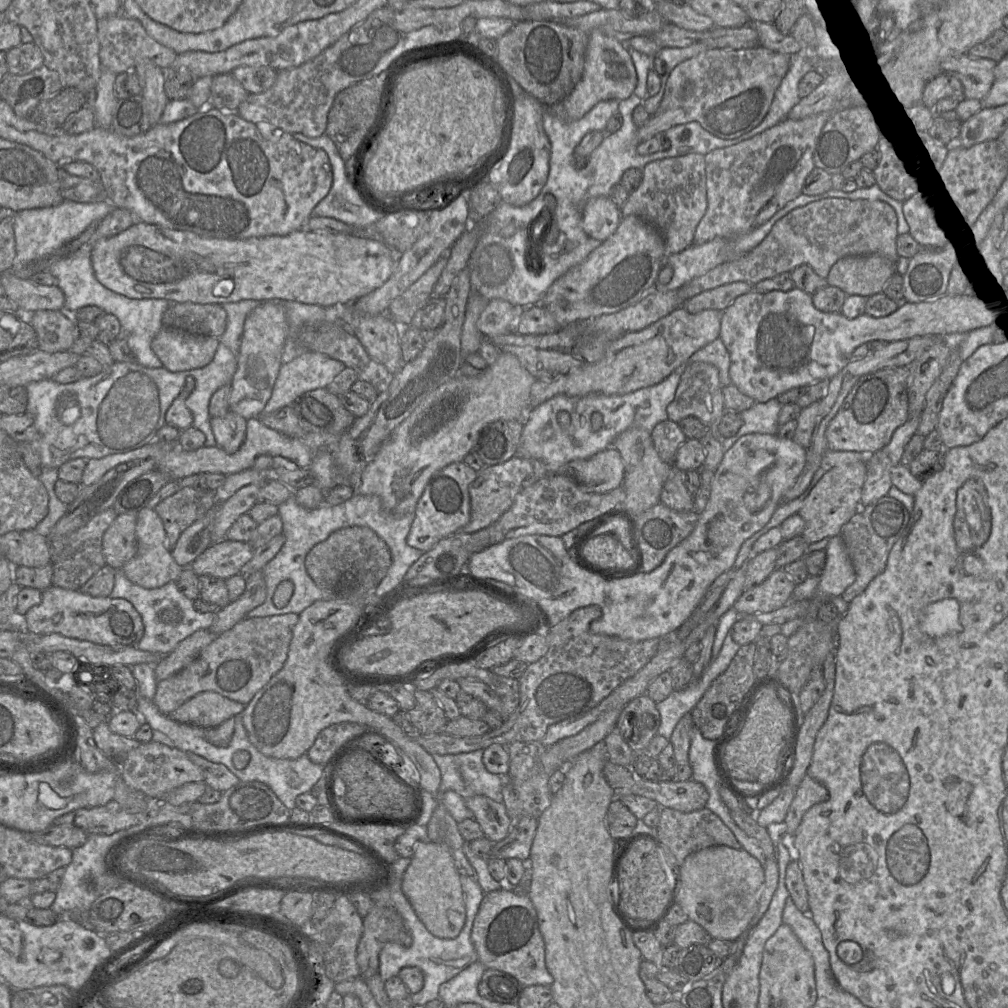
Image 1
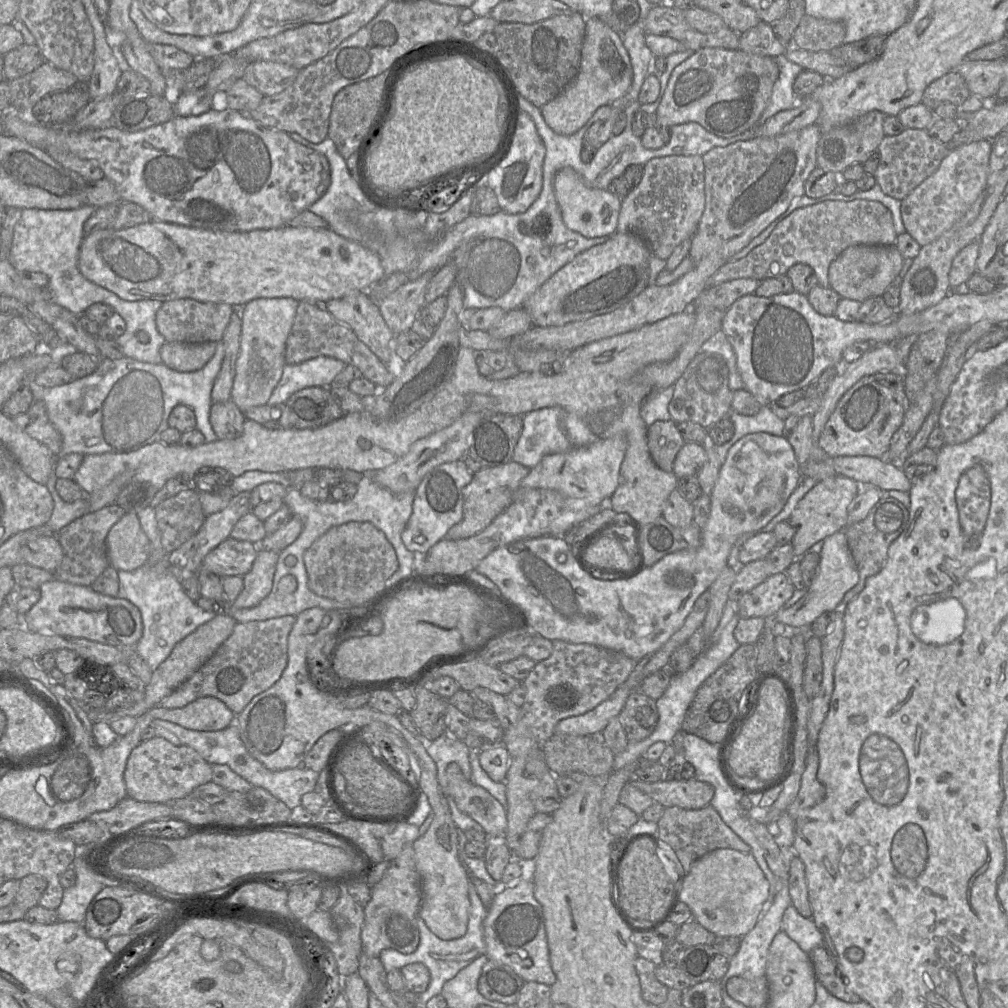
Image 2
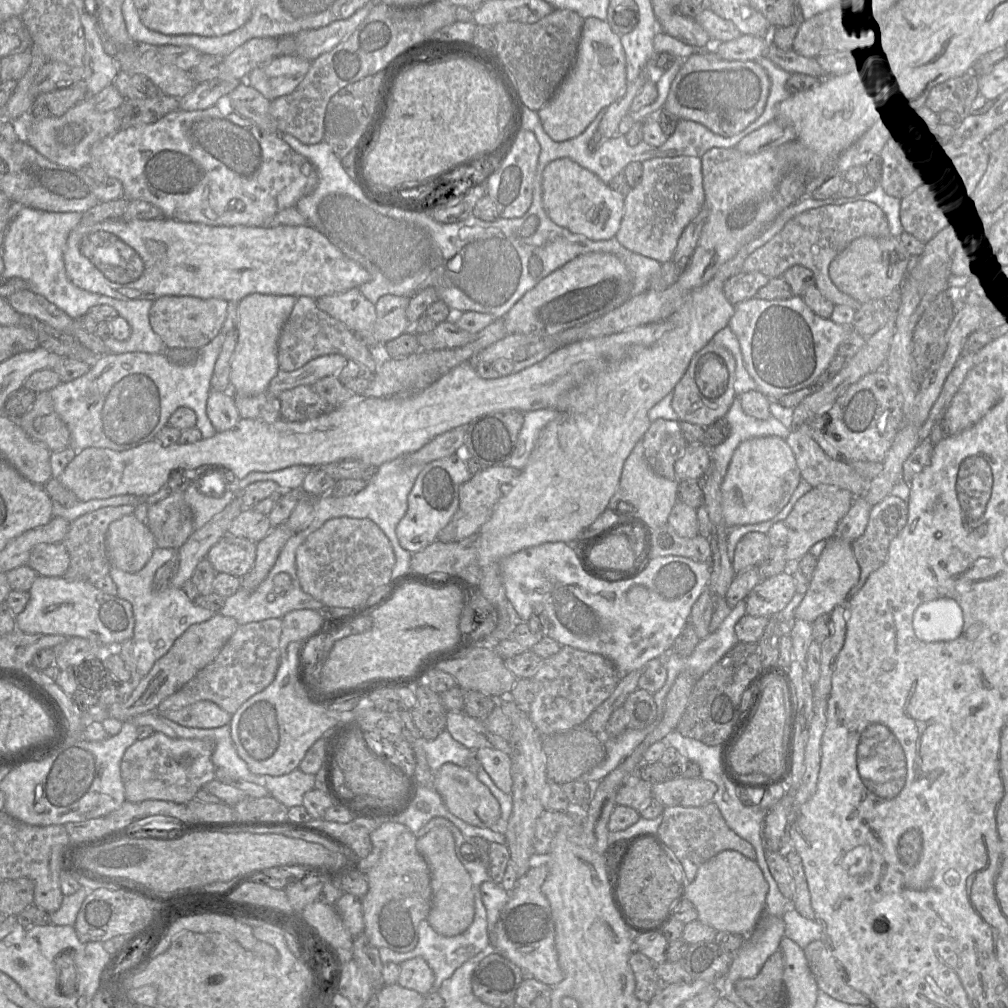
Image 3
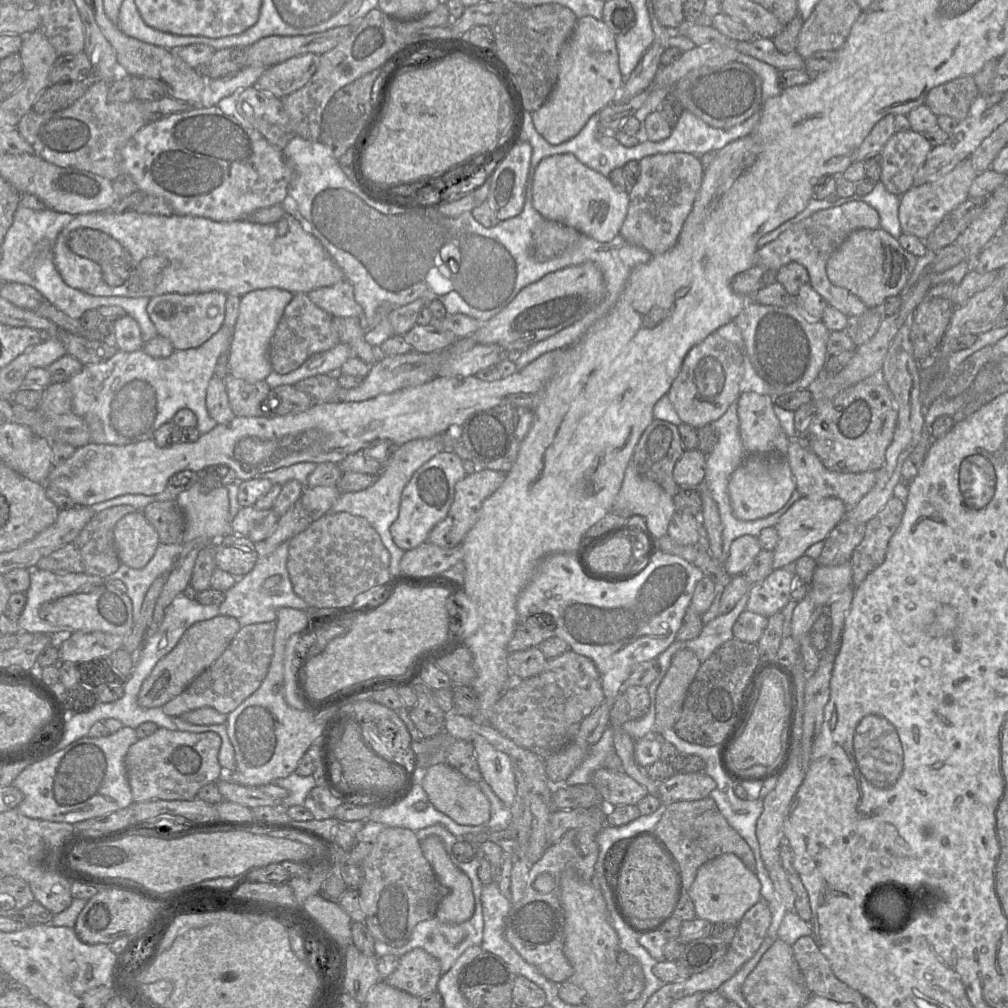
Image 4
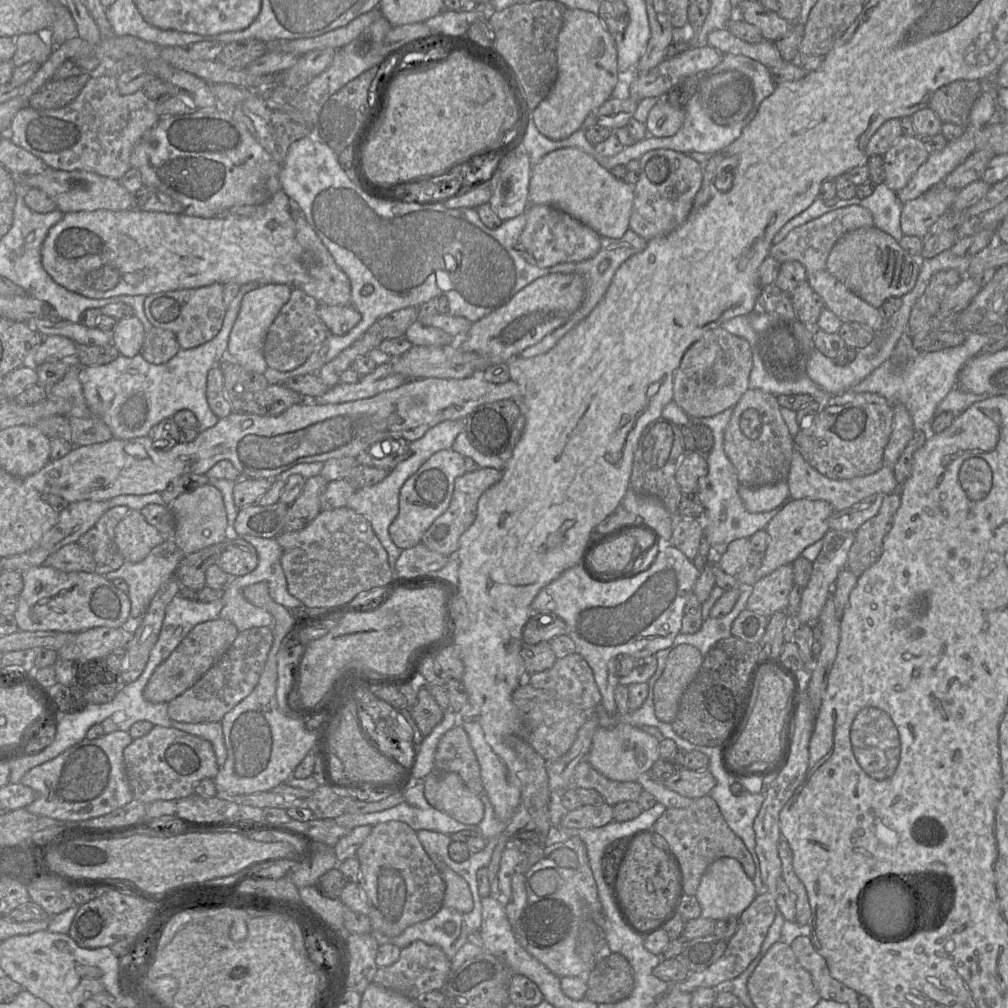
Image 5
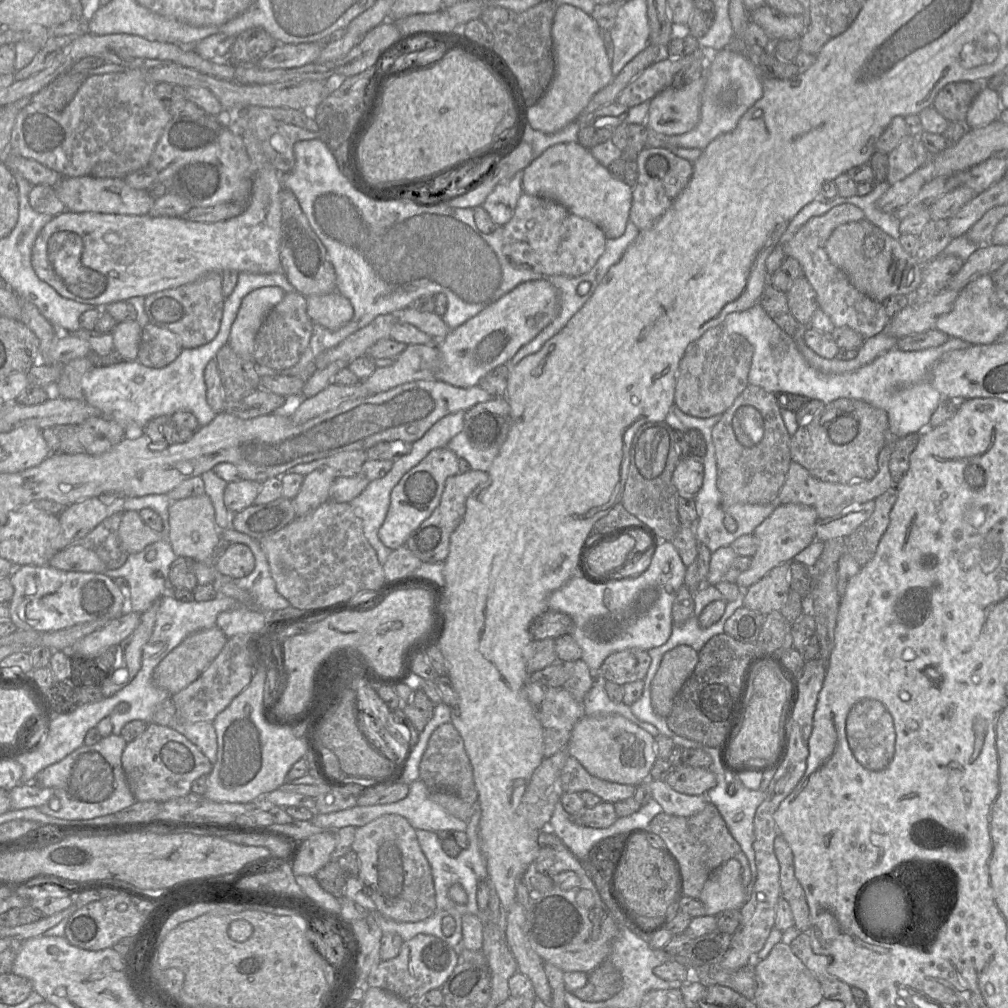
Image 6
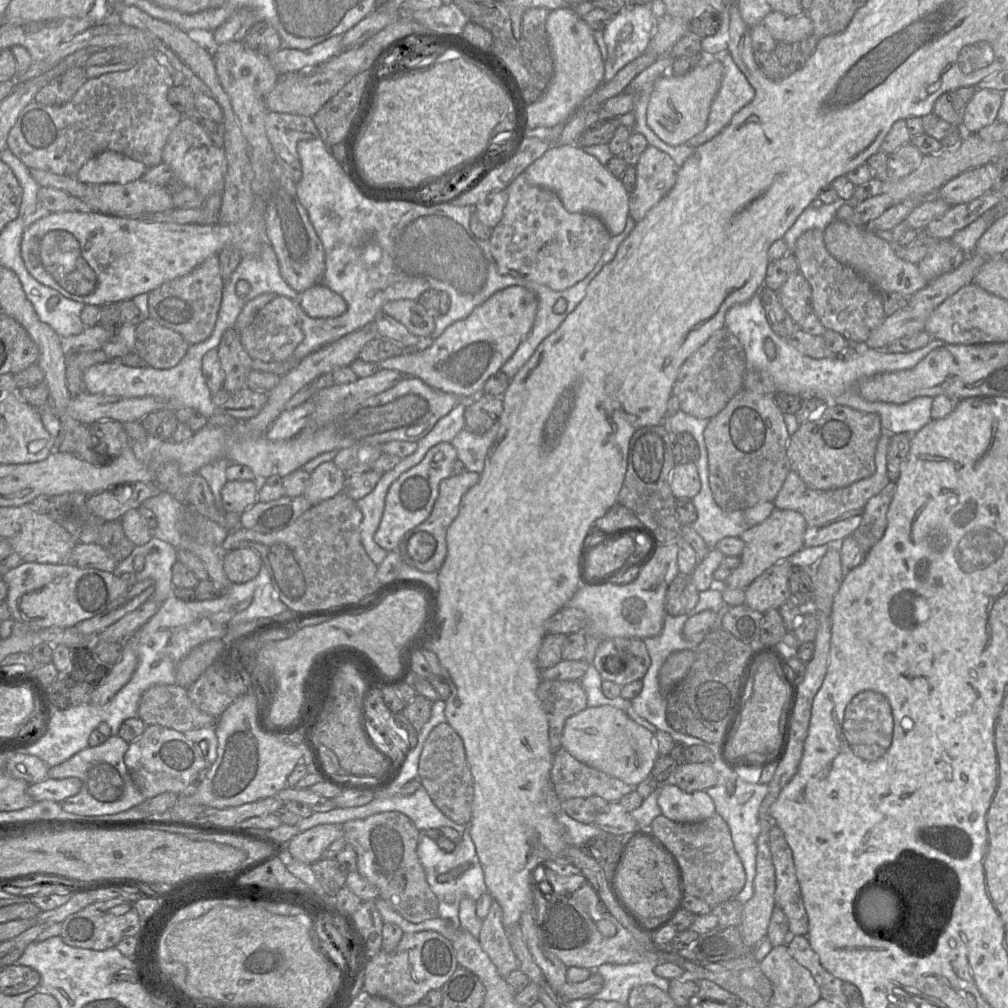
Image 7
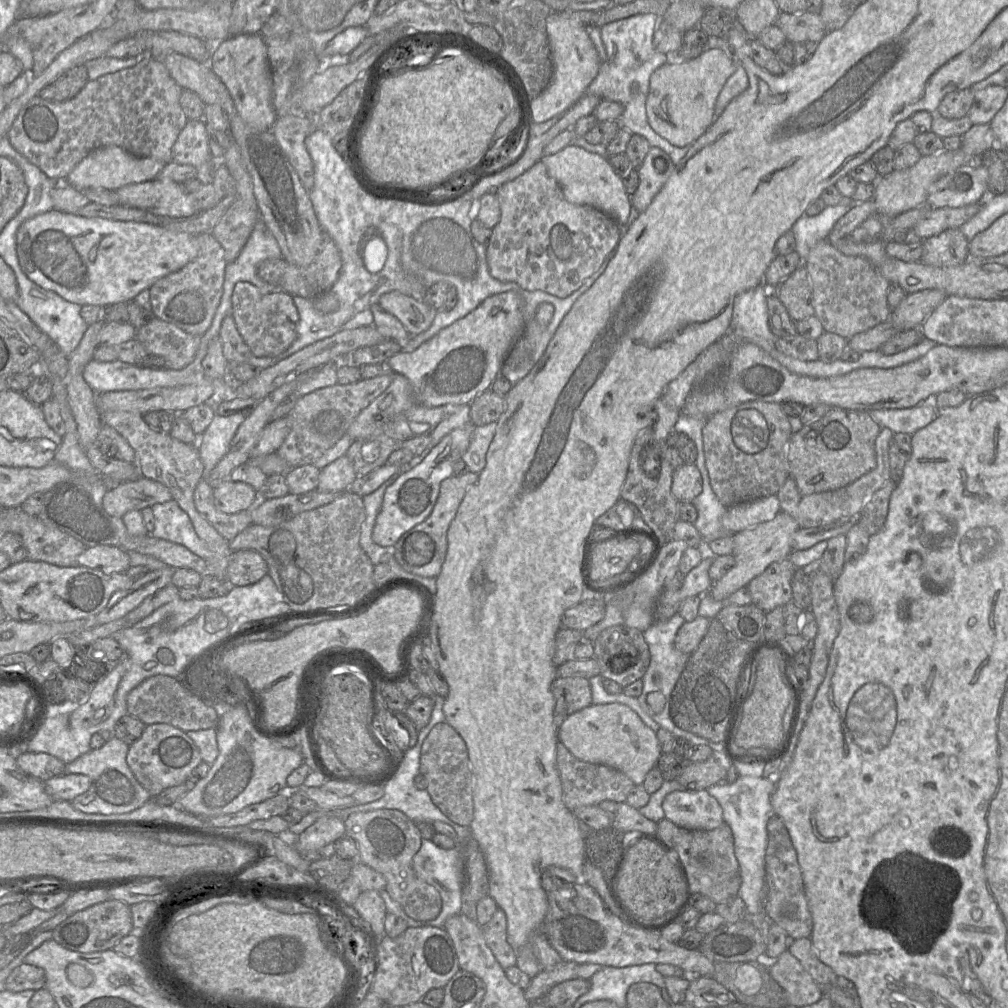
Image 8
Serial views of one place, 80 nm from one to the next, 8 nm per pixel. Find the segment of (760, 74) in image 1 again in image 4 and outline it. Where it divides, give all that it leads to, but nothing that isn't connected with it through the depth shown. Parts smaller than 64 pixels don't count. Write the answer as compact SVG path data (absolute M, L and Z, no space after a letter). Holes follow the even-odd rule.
M737 61L723 66L703 66L680 79L671 89L685 110L691 111L709 126L727 130L750 118L761 103L760 77L745 64Z

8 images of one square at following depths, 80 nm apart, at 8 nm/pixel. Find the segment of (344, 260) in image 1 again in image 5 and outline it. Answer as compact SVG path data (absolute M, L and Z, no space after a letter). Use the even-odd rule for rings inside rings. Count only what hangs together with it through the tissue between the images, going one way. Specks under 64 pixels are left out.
M281 189L266 202L257 206L251 216L203 218L181 214L166 214L161 212L147 212L139 209L126 211L79 211L66 213L62 219L50 228L41 248L41 263L49 276L65 289L90 299L106 299L116 296L148 296L160 292L195 289L213 283L234 283L239 286L257 282L261 285L287 284L301 287L310 280L310 276L301 263L301 248L296 241L296 228L293 212L290 209L290 198Z

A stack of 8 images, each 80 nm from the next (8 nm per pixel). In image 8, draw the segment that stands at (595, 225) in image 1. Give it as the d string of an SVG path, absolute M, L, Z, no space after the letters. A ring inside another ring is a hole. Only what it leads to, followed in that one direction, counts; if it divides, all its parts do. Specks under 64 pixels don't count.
M567 145L555 154L542 156L539 161L545 164L549 175L557 181L568 202L594 207L610 216L620 226L625 225L632 206L630 196L625 191L622 178L609 163L608 157Z

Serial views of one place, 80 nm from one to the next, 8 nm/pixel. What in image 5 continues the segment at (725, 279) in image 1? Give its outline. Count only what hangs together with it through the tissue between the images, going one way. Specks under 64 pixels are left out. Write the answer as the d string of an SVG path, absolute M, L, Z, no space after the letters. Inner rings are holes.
M849 205L829 211L801 226L794 228L778 244L772 245L769 256L780 263L800 262L807 275L807 282L822 298L825 308L832 311L843 323L857 322L879 333L886 323L880 309L874 308L831 275L827 269L827 259L835 243L847 232L861 227L873 226L873 217L869 210L859 205Z

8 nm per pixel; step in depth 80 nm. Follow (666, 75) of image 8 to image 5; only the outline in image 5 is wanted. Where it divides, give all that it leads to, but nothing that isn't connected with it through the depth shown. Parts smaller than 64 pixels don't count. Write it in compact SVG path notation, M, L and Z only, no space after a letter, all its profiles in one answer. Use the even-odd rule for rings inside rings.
M660 99L650 110L645 123L648 136L671 137L681 128L684 119L684 108L675 107L665 99Z

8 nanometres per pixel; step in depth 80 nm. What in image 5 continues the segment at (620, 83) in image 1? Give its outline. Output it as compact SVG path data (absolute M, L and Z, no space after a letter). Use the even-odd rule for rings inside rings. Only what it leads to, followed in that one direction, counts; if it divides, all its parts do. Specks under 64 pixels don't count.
M567 9L557 38L556 56L556 81L546 98L532 111L532 119L542 135L550 140L563 140L580 129L584 121L612 97L619 81L615 38L605 29L596 14L580 9Z

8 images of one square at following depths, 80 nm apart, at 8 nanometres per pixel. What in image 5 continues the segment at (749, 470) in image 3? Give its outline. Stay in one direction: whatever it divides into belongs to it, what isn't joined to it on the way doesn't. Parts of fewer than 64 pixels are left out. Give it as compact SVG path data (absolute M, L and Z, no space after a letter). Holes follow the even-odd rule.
M787 479L760 487L740 485L738 494L746 510L751 513L768 512L783 502L792 500L789 498Z

